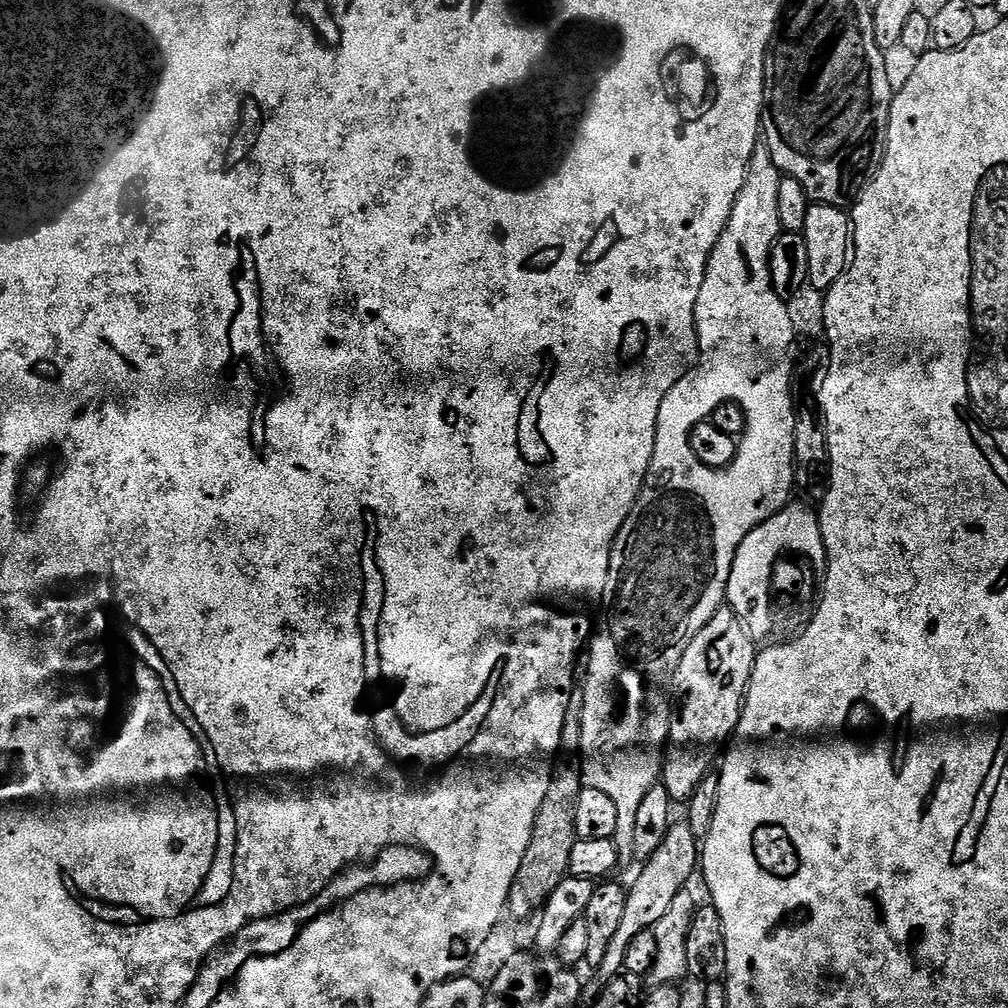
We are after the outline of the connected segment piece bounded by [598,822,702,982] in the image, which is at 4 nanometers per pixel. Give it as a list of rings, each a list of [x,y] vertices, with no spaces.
[[[673,822],[668,827],[666,838],[662,838],[662,846],[654,850],[654,854],[649,860],[643,861],[640,873],[636,876],[636,881],[630,884],[628,888],[628,901],[626,910],[622,913],[622,923],[618,925],[618,931],[614,934],[610,946],[606,950],[606,958],[602,958],[598,969],[598,975],[601,981],[607,982],[613,980],[624,971],[626,962],[626,950],[630,950],[630,942],[638,938],[638,934],[651,930],[666,914],[670,902],[674,902],[675,896],[689,887],[688,879],[692,875],[697,875],[698,861],[702,856],[702,848],[698,843],[698,838],[694,830],[686,822]]]

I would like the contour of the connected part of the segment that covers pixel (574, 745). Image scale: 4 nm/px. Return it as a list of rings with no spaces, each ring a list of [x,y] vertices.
[[[573,687],[570,694],[570,706],[566,710],[566,722],[562,726],[558,755],[552,760],[552,777],[546,790],[546,798],[542,798],[542,806],[538,806],[538,814],[534,818],[534,830],[530,834],[530,846],[526,846],[526,858],[522,858],[522,866],[518,866],[518,874],[510,886],[507,915],[515,920],[526,920],[537,915],[545,902],[558,890],[558,886],[569,876],[570,850],[576,845],[574,830],[574,806],[578,806],[578,794],[582,787],[582,764],[578,759],[580,739],[582,738],[582,706],[584,705],[583,687]]]

